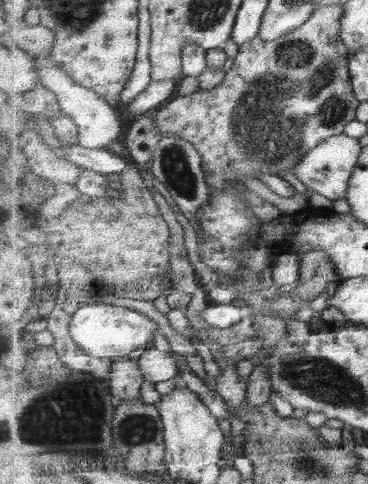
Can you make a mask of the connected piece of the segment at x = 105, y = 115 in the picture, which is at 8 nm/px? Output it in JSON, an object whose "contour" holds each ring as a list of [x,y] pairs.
{"contour":[[[52,55],[39,57],[36,61],[40,71],[41,85],[57,95],[61,113],[72,116],[80,126],[82,147],[108,149],[112,143],[120,141],[120,137],[124,135],[124,125],[120,121],[118,111],[105,97],[102,97],[102,94],[98,93],[96,89],[90,89],[90,87],[76,83],[76,79],[70,75],[70,72],[64,71],[58,63],[52,61]]]}

